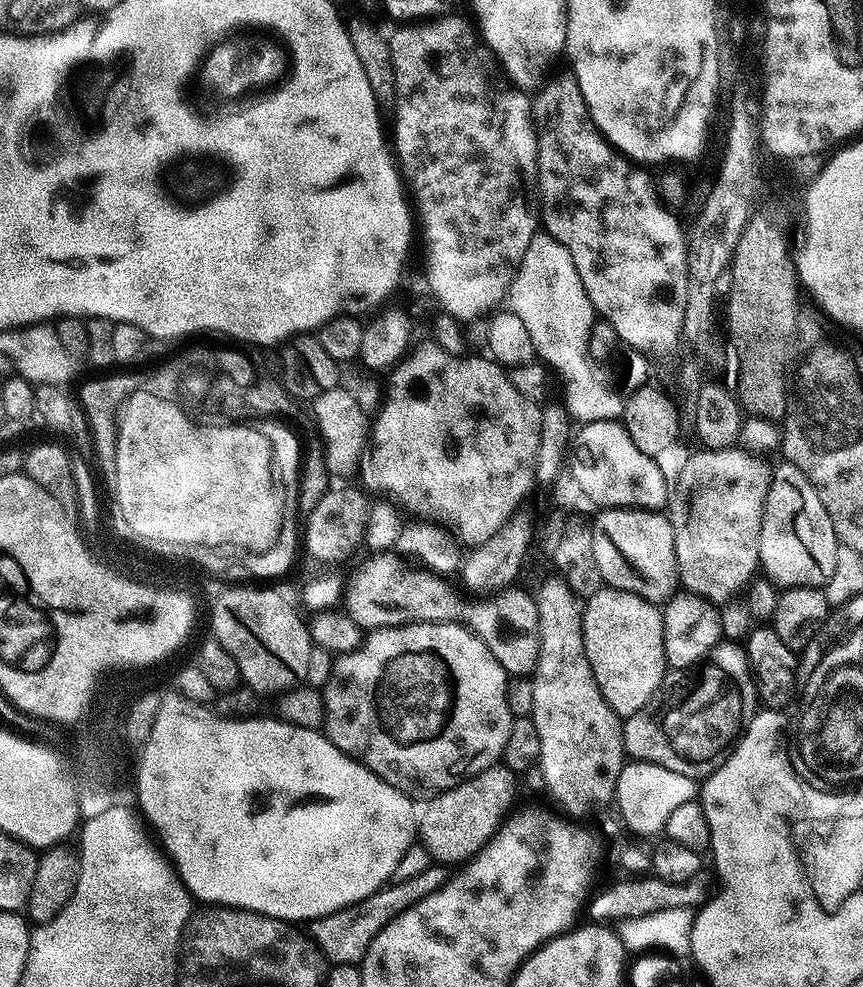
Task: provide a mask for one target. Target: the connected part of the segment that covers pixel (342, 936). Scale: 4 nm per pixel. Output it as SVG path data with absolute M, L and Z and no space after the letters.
M433 862L426 870L422 870L422 874L414 874L414 878L389 882L374 894L362 898L362 902L351 904L334 914L326 914L311 921L307 925L307 935L312 944L320 949L320 955L325 961L332 960L333 965L359 965L370 942L374 940L384 923L392 920L402 910L422 902L422 898L434 894L434 890L441 888L448 879L450 879L449 869L439 862Z

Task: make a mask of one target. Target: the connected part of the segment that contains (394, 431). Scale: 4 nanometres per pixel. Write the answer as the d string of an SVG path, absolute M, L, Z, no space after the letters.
M434 342L420 344L411 349L394 368L391 369L388 380L388 394L383 397L382 403L374 412L374 419L370 424L370 443L366 449L366 455L362 461L362 473L364 472L363 487L369 493L377 492L380 496L389 496L396 504L409 504L416 508L420 518L428 518L431 512L444 512L444 524L467 546L480 545L490 538L494 538L503 526L516 512L521 511L524 499L528 491L536 484L536 459L538 458L538 442L542 422L540 421L541 409L537 401L527 400L514 386L511 375L501 368L491 358L463 358L454 354L446 354L442 346Z

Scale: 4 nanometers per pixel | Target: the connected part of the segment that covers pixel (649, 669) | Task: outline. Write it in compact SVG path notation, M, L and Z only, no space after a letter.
M602 586L593 596L587 597L582 615L584 656L590 662L590 670L594 672L594 682L598 682L598 690L602 690L602 698L606 698L617 716L633 716L635 712L642 710L642 706L646 706L646 702L650 702L668 668L668 660L664 657L663 611L657 605L638 598L638 594Z

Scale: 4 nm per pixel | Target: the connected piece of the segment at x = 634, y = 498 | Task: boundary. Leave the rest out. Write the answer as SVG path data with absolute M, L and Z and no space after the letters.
M603 420L580 424L570 441L570 472L572 480L580 487L580 492L588 500L593 500L600 508L647 508L660 510L669 503L670 484L664 481L664 474L653 457L642 454L630 439L630 434L620 420Z

